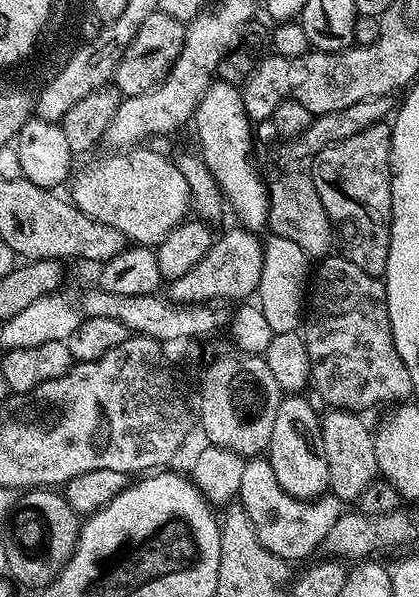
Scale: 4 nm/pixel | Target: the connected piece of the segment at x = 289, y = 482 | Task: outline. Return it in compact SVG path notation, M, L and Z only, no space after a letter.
M301 393L286 394L281 400L279 409L275 409L275 426L271 428L267 458L271 469L275 469L275 481L279 481L279 485L287 494L296 499L312 501L329 491L329 474L327 473L327 457L321 448L323 437L319 411L316 411L304 397L305 395Z

